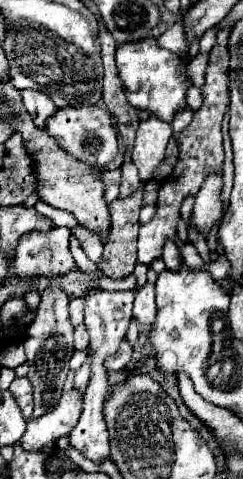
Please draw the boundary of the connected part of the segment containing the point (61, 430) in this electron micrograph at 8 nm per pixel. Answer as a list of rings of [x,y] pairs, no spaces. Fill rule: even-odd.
[[[71,389],[63,393],[57,409],[51,413],[45,413],[43,417],[29,419],[27,421],[27,431],[19,439],[25,449],[43,449],[51,441],[69,435],[75,423],[79,421],[83,409],[83,393],[79,389]]]

